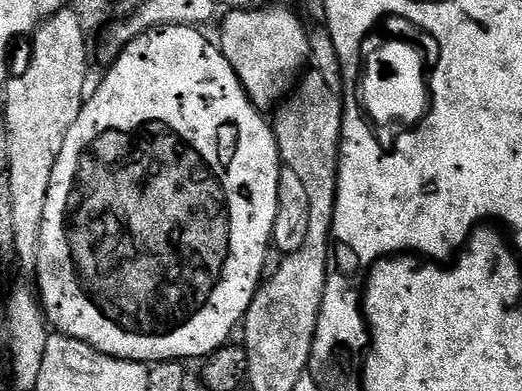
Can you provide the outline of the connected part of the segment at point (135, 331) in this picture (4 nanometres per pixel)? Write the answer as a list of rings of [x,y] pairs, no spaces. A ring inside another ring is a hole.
[[[162,24],[154,29],[141,34],[134,42],[129,42],[124,50],[117,55],[113,66],[105,74],[105,79],[101,82],[101,87],[97,91],[88,95],[87,101],[81,107],[79,116],[75,124],[67,132],[67,140],[63,140],[63,148],[55,160],[55,168],[51,172],[51,184],[47,188],[47,204],[43,208],[43,224],[41,225],[41,243],[39,244],[39,256],[35,273],[37,273],[36,289],[41,289],[40,297],[43,299],[43,313],[48,325],[54,331],[62,334],[72,334],[73,337],[83,340],[88,346],[93,346],[101,354],[106,354],[112,358],[122,358],[128,362],[144,362],[152,364],[154,362],[172,362],[174,360],[190,360],[189,358],[204,359],[213,353],[219,346],[226,345],[233,334],[233,329],[242,325],[247,308],[251,300],[257,295],[257,291],[263,281],[263,260],[269,246],[273,241],[273,229],[275,228],[275,212],[277,211],[277,201],[279,200],[279,176],[283,169],[281,153],[277,147],[277,141],[273,135],[272,125],[267,121],[266,115],[262,111],[256,110],[243,88],[237,73],[231,68],[231,64],[226,60],[224,54],[216,45],[213,46],[204,38],[200,29],[184,24]]]

